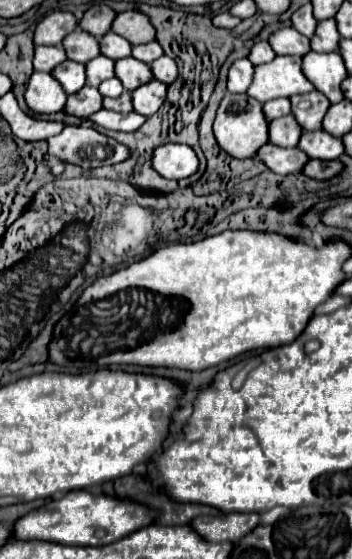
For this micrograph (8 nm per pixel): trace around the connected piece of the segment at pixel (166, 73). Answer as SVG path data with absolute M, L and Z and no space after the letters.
M160 57L156 59L156 63L150 63L150 71L152 71L152 77L162 83L172 83L178 77L176 61L170 57Z

